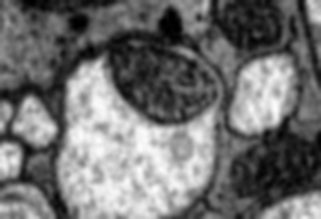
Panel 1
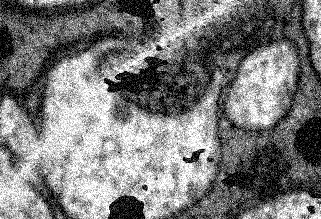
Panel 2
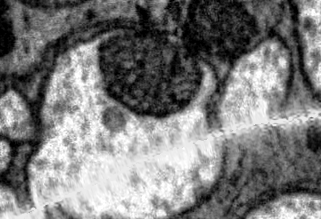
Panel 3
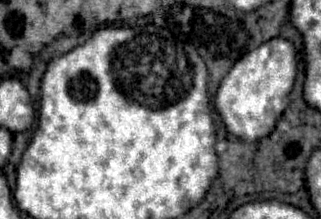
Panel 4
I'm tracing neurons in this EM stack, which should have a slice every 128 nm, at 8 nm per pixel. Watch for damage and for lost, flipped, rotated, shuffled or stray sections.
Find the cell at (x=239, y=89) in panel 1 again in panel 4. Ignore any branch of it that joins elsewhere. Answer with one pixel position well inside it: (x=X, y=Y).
(x=255, y=94)

